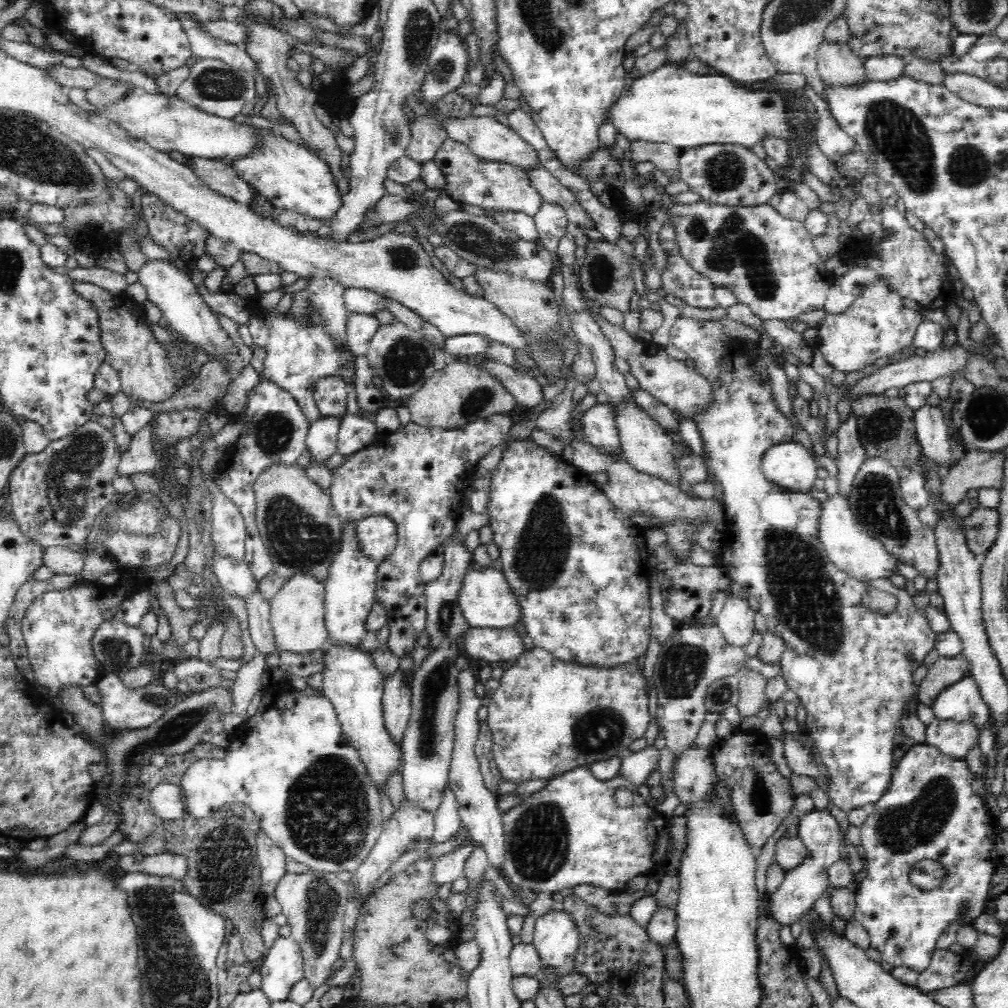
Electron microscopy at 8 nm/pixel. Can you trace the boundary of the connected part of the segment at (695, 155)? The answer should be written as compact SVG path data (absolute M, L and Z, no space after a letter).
M707 144L679 149L679 167L682 180L688 184L689 190L710 204L759 205L767 203L776 194L774 172L746 145Z

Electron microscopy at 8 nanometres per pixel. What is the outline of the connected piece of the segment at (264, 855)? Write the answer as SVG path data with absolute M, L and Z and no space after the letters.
M260 830L260 848L257 848L261 868L261 888L265 895L274 895L278 882L286 876L286 859L284 851L272 844L272 841Z

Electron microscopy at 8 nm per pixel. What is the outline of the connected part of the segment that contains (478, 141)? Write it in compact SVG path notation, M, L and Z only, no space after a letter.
M468 116L468 118L464 119L458 118L456 121L448 121L448 119L444 118L439 119L441 124L447 128L449 139L468 144L470 150L474 151L474 154L482 159L511 164L511 166L516 166L526 172L536 170L536 168L542 166L538 151L524 137L520 137L512 128L504 126L496 118L480 116L476 119L470 119L470 116Z

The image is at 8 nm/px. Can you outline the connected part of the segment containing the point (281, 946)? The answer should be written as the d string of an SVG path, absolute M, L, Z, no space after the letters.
M278 935L278 938L274 940L274 944L268 950L268 954L266 954L266 958L261 963L258 971L262 975L261 989L268 995L268 999L271 1002L286 1000L294 984L304 978L303 951L299 942L291 935Z

